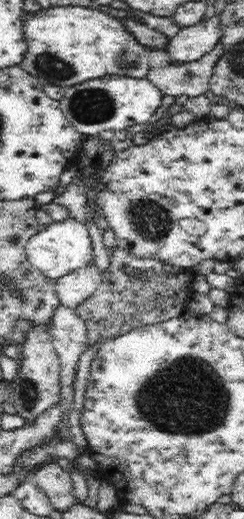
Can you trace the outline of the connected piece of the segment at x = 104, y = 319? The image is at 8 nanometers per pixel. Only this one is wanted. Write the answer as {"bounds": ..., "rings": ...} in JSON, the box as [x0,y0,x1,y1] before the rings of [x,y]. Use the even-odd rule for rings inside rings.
{"bounds":[73,243,198,347],"rings":[[[115,243],[115,247],[108,254],[108,266],[102,274],[101,285],[83,303],[75,305],[73,310],[84,321],[86,327],[87,347],[97,346],[101,342],[130,332],[135,328],[147,324],[161,323],[181,316],[182,312],[188,308],[189,302],[196,296],[193,282],[198,274],[193,267],[179,267],[177,265],[165,263],[155,257],[137,257],[127,248],[121,248]],[[130,265],[135,269],[147,274],[147,282],[130,280],[123,272],[122,267]]]}

